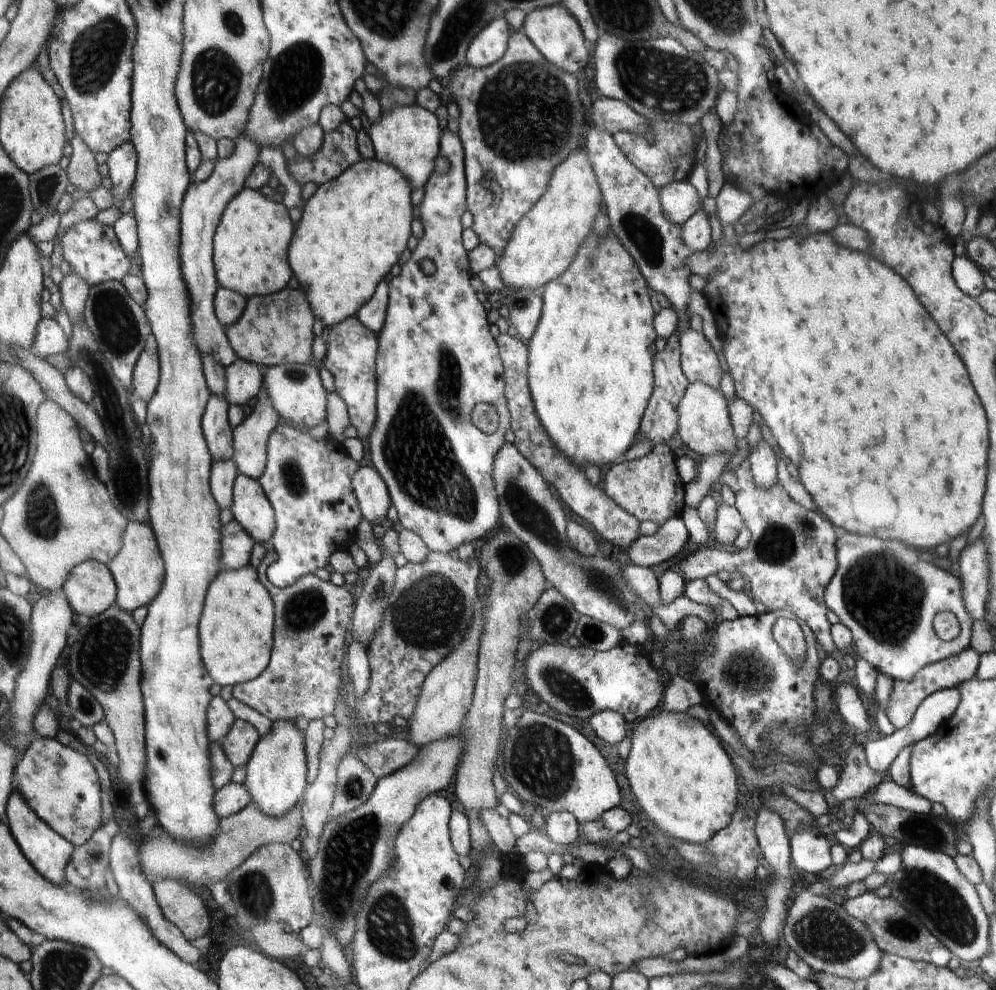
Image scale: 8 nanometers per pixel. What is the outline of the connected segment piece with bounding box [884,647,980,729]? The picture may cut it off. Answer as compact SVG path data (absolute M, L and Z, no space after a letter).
M966 647L962 652L938 662L923 666L911 679L907 681L894 679L892 692L888 698L888 705L884 712L888 716L890 724L897 729L905 729L912 720L916 709L921 702L931 694L942 689L951 689L964 681L972 679L979 667L980 655L972 647Z

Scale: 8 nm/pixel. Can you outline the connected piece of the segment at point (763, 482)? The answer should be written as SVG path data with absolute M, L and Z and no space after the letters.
M764 440L754 449L747 461L751 466L754 482L762 489L768 489L778 483L776 456L769 444Z

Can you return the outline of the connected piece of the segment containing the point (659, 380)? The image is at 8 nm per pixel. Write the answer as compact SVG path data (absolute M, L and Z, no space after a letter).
M678 330L666 341L664 350L655 358L655 394L651 398L651 405L644 413L643 424L640 425L641 433L654 446L665 443L679 430L679 406L690 384L690 380L683 373L682 356L679 354Z

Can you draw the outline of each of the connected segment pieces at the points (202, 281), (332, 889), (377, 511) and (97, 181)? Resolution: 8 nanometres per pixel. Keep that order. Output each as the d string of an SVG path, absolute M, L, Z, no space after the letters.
M240 135L228 158L218 158L212 174L199 183L192 183L182 206L182 271L190 295L191 325L194 327L195 345L200 354L208 353L224 368L238 360L235 349L227 337L227 326L215 314L215 294L219 290L214 263L214 236L222 224L228 204L246 187L249 175L259 162L262 146L248 135Z
M463 732L454 739L433 741L424 746L409 765L379 778L370 798L357 809L327 821L317 853L309 860L309 877L315 891L315 909L325 932L331 933L350 958L357 934L357 915L368 888L382 878L397 860L396 840L416 813L423 798L446 788L463 757Z
M360 465L359 472L353 475L352 484L364 519L378 524L387 517L387 510L391 505L389 492L386 483L374 467Z
M76 131L73 132L69 143L72 146L72 155L67 168L68 180L76 189L89 193L101 184L102 179L94 153Z

